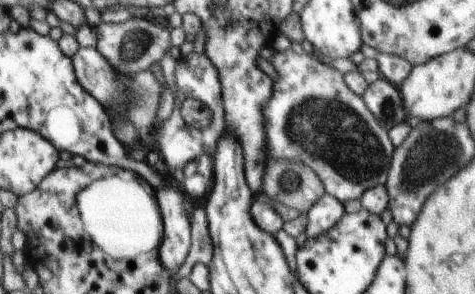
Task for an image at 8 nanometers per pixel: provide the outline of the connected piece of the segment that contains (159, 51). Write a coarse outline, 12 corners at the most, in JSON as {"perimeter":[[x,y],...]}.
{"perimeter":[[133,16],[96,26],[117,76],[159,64],[169,30]]}

